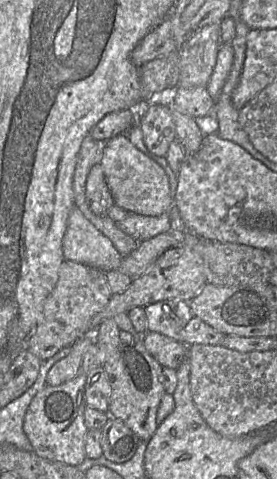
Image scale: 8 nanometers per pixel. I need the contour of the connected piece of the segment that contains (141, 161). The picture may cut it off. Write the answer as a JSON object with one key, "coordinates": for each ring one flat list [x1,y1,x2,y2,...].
{"coordinates":[[125,133,106,141,100,165,103,167,114,204,124,210,145,216,159,216,169,212,174,204,165,170,153,158,133,145]]}

